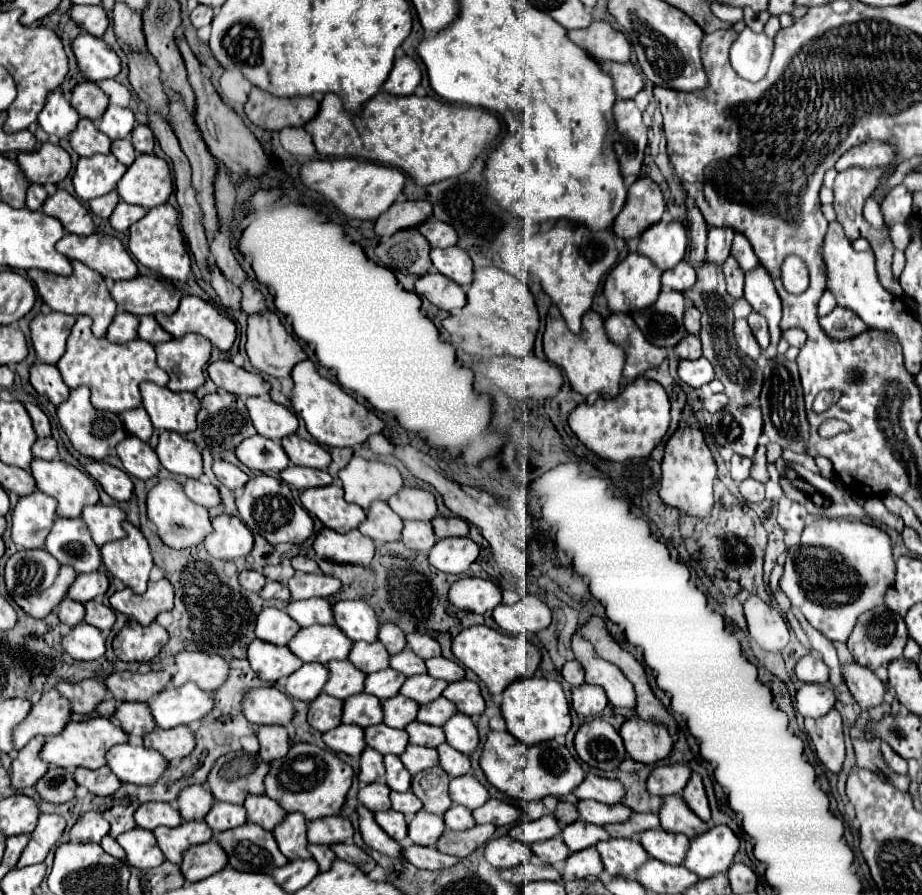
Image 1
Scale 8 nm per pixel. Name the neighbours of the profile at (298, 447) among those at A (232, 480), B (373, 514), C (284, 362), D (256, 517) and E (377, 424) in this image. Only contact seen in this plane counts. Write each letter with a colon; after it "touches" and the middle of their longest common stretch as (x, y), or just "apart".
A: apart
B: apart
C: apart
D: apart
E: touches (321, 444)

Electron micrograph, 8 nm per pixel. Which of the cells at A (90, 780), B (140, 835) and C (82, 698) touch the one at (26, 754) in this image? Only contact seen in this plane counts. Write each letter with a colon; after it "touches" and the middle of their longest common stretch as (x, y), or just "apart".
A: apart
B: apart
C: apart

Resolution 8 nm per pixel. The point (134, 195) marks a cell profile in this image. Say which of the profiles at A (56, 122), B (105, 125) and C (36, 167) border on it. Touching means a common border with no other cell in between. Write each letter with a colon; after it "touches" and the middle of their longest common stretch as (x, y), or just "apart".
A: apart
B: apart
C: apart

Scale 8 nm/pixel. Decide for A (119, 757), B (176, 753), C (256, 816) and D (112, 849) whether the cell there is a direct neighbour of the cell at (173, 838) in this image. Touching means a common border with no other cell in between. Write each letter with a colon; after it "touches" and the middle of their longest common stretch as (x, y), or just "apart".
A: apart
B: apart
C: apart
D: apart

